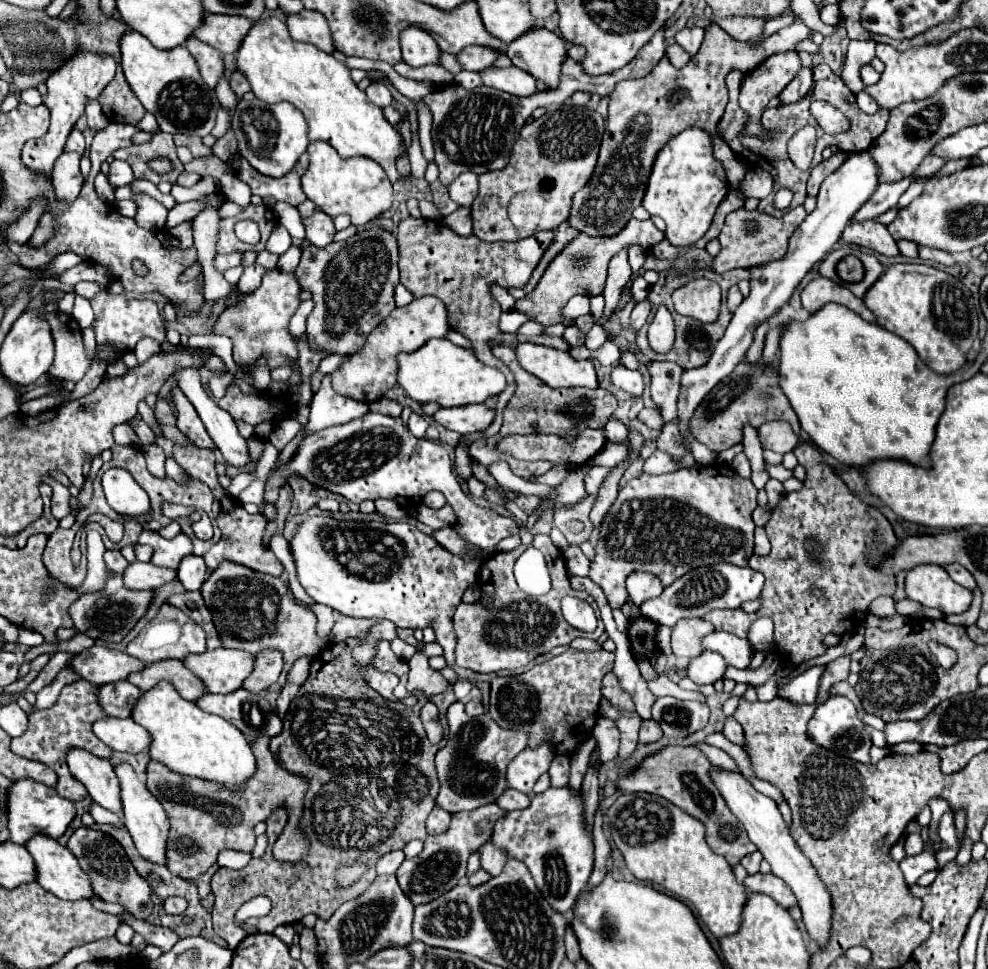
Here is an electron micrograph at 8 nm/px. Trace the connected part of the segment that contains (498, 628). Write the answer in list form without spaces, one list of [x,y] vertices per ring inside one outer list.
[[[535,535],[531,541],[531,547],[537,547],[545,555],[549,575],[553,581],[551,591],[543,597],[531,597],[531,595],[525,595],[517,587],[517,581],[513,575],[513,565],[517,561],[517,557],[527,549],[527,545],[521,545],[507,553],[489,555],[481,565],[481,569],[479,569],[481,573],[477,579],[483,599],[477,603],[461,603],[453,617],[453,627],[455,627],[455,635],[457,635],[455,655],[457,655],[459,667],[465,667],[465,669],[471,669],[477,673],[497,673],[501,669],[515,669],[515,667],[527,665],[537,655],[549,653],[557,645],[569,645],[575,637],[587,637],[587,639],[595,641],[605,631],[601,621],[593,633],[579,631],[565,621],[565,617],[561,613],[561,599],[567,593],[573,597],[585,599],[593,609],[597,607],[597,603],[591,595],[587,595],[583,591],[573,591],[569,587],[569,573],[567,573],[563,555],[547,535]]]

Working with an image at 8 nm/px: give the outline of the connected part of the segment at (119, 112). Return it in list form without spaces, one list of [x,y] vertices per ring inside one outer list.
[[[121,69],[117,71],[115,79],[99,95],[99,103],[107,119],[115,123],[137,125],[145,115],[141,101],[135,97],[135,93],[131,93]]]

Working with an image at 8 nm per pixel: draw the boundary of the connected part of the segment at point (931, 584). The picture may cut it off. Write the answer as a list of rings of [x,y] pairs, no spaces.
[[[917,565],[907,571],[905,593],[909,599],[925,607],[949,613],[963,613],[971,605],[971,591],[951,581],[949,573],[939,565]]]

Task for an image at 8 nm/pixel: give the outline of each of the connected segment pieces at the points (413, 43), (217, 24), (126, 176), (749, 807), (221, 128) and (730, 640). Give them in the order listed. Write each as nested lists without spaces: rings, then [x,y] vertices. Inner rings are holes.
[[[409,27],[401,33],[401,53],[403,61],[411,67],[439,65],[441,61],[439,45],[435,45],[435,39],[419,27]]]
[[[207,13],[207,21],[199,25],[195,37],[221,53],[235,53],[251,25],[253,21],[247,17]]]
[[[113,161],[109,165],[109,175],[107,175],[109,183],[113,187],[121,187],[121,185],[129,185],[133,181],[133,171],[129,167],[127,161]]]
[[[715,767],[711,771],[711,779],[713,779],[715,787],[719,789],[719,793],[723,795],[731,813],[747,829],[749,839],[757,845],[757,849],[763,853],[763,859],[771,865],[771,873],[781,877],[787,883],[787,887],[793,891],[793,895],[797,897],[797,903],[803,913],[803,925],[805,925],[809,937],[817,945],[825,945],[827,937],[829,937],[829,925],[831,925],[831,897],[829,897],[823,881],[817,877],[809,859],[795,845],[795,841],[789,833],[789,827],[785,825],[785,821],[777,809],[777,803],[773,799],[769,799],[767,795],[759,793],[751,785],[751,781],[745,779],[737,771],[727,771],[727,769]]]
[[[219,107],[219,111],[217,111],[217,123],[215,123],[215,127],[213,127],[213,136],[221,138],[227,131],[229,131],[229,109],[225,109],[225,107]]]
[[[715,631],[703,637],[703,647],[721,653],[723,659],[737,669],[747,669],[753,655],[753,647],[749,645],[747,639],[739,639],[737,635],[725,633],[725,631],[721,633]]]

